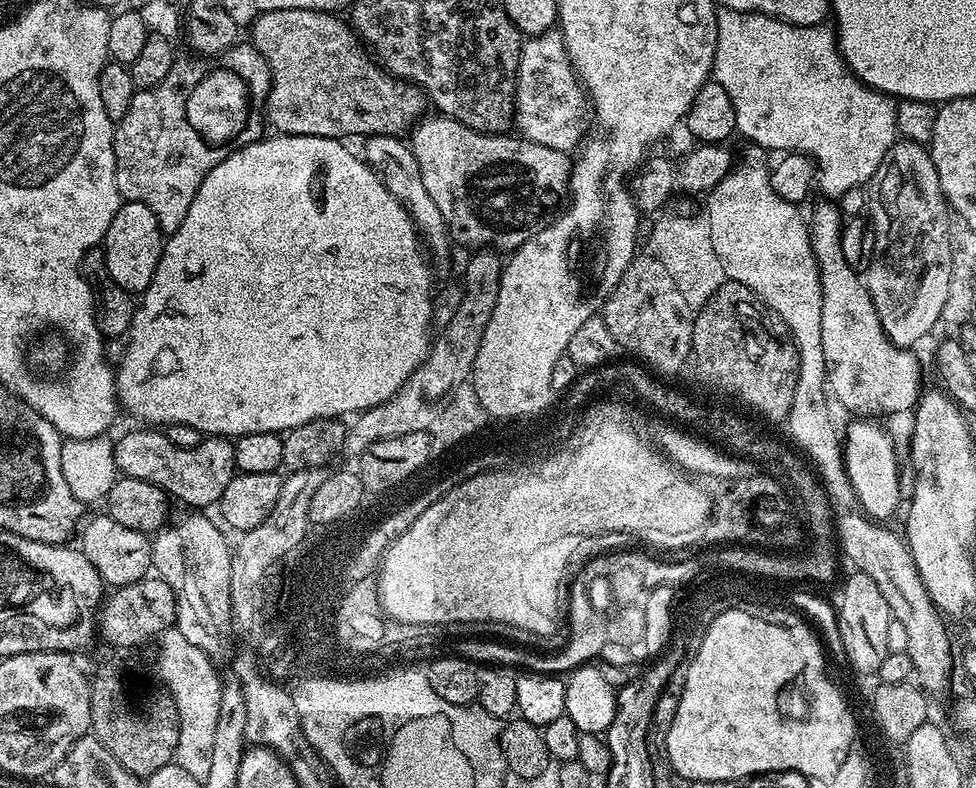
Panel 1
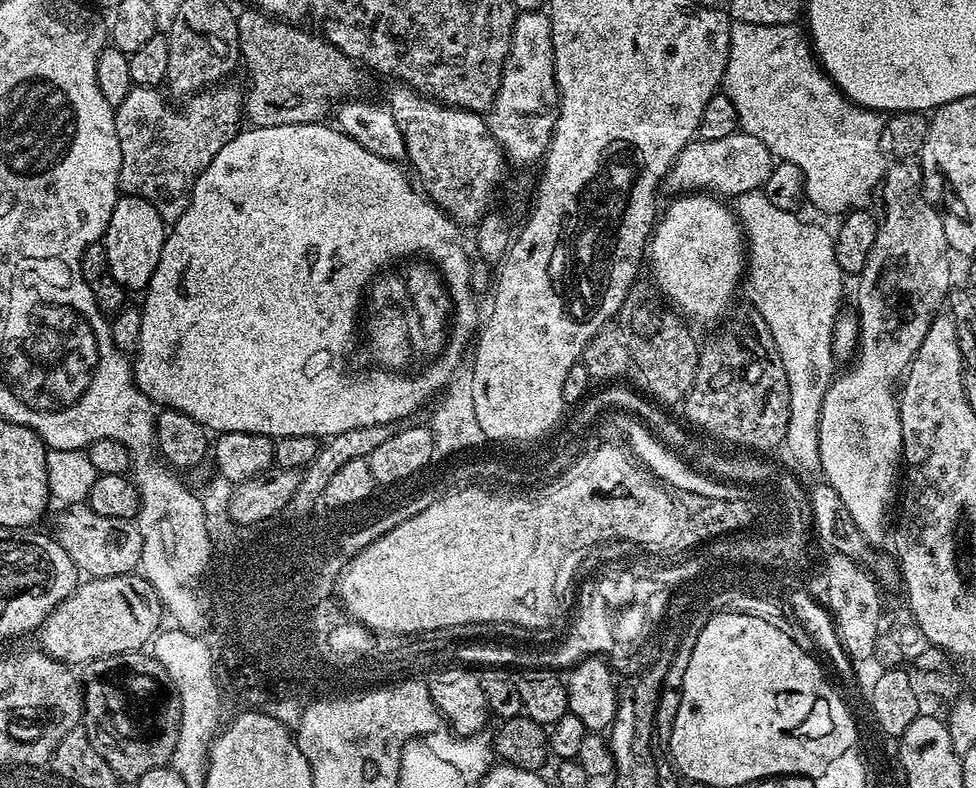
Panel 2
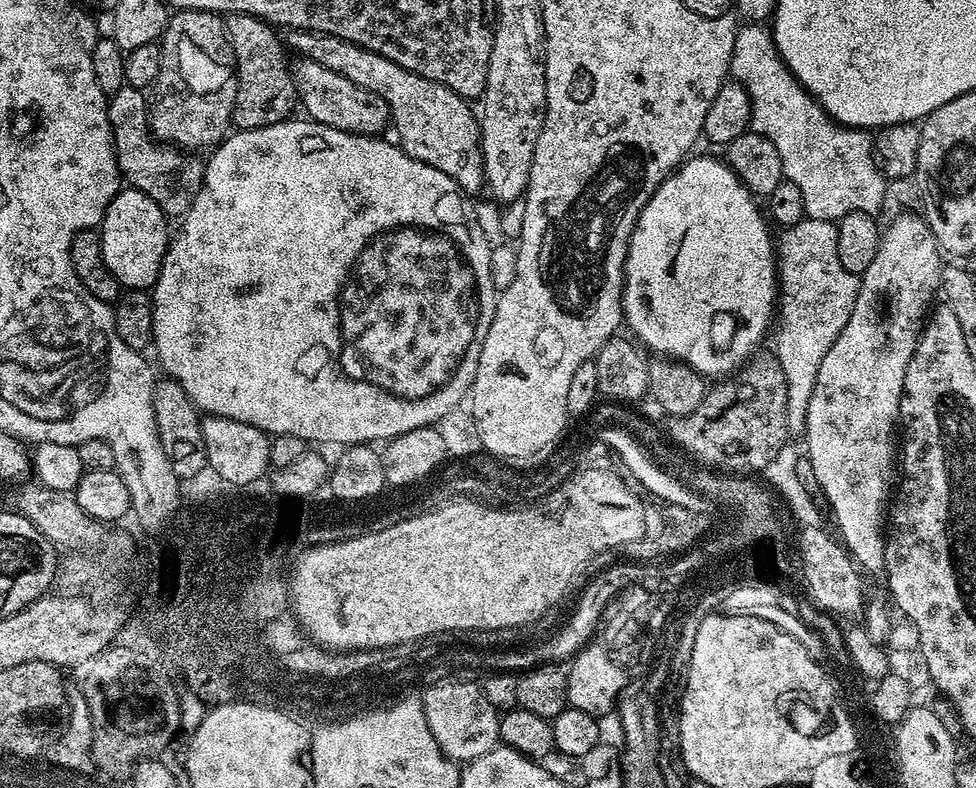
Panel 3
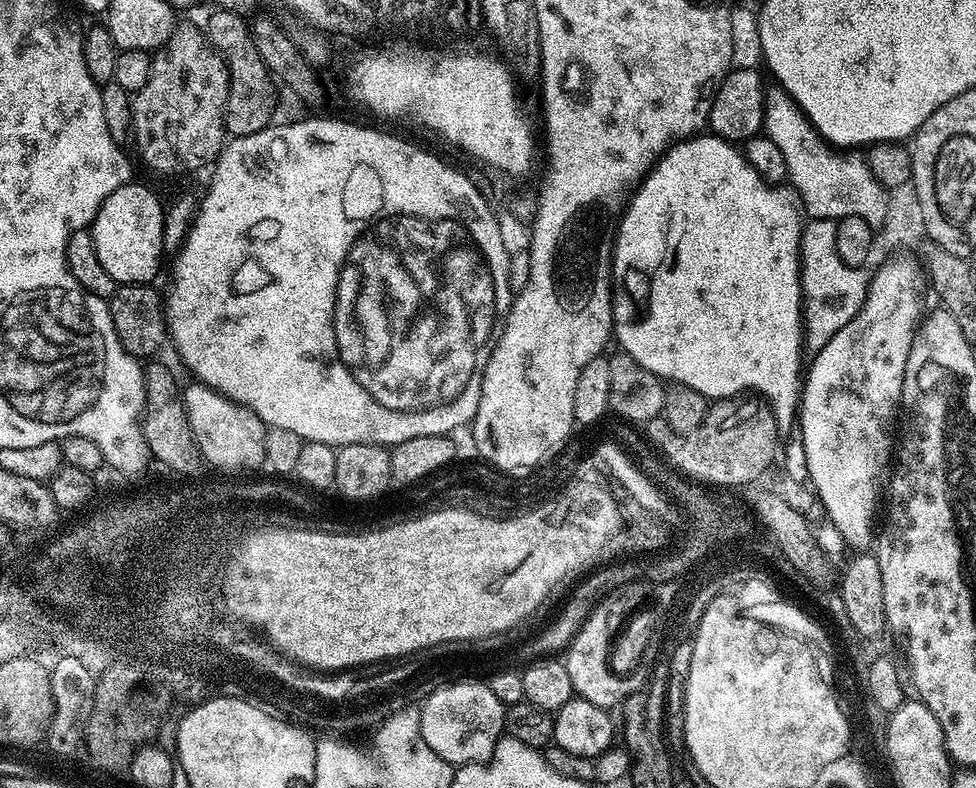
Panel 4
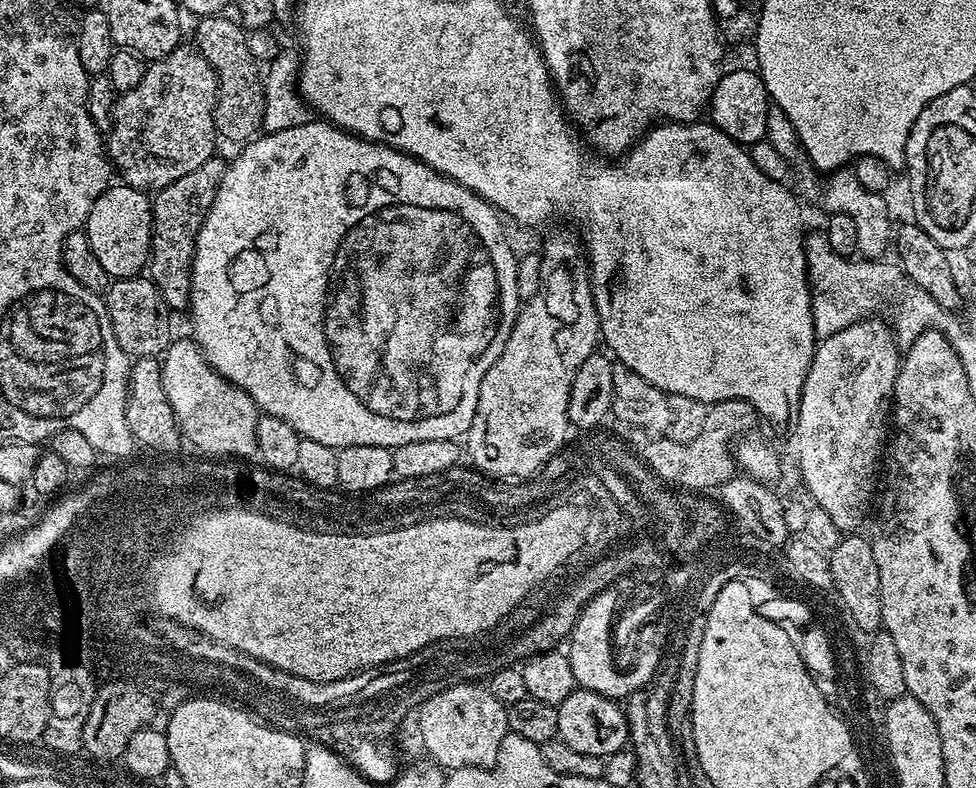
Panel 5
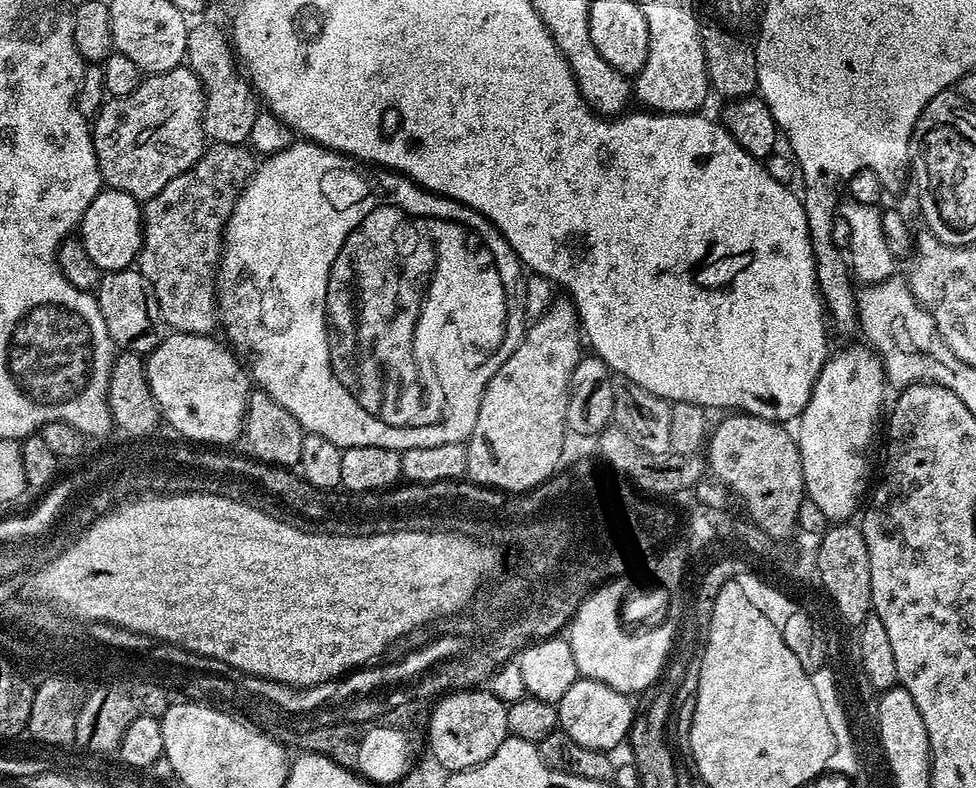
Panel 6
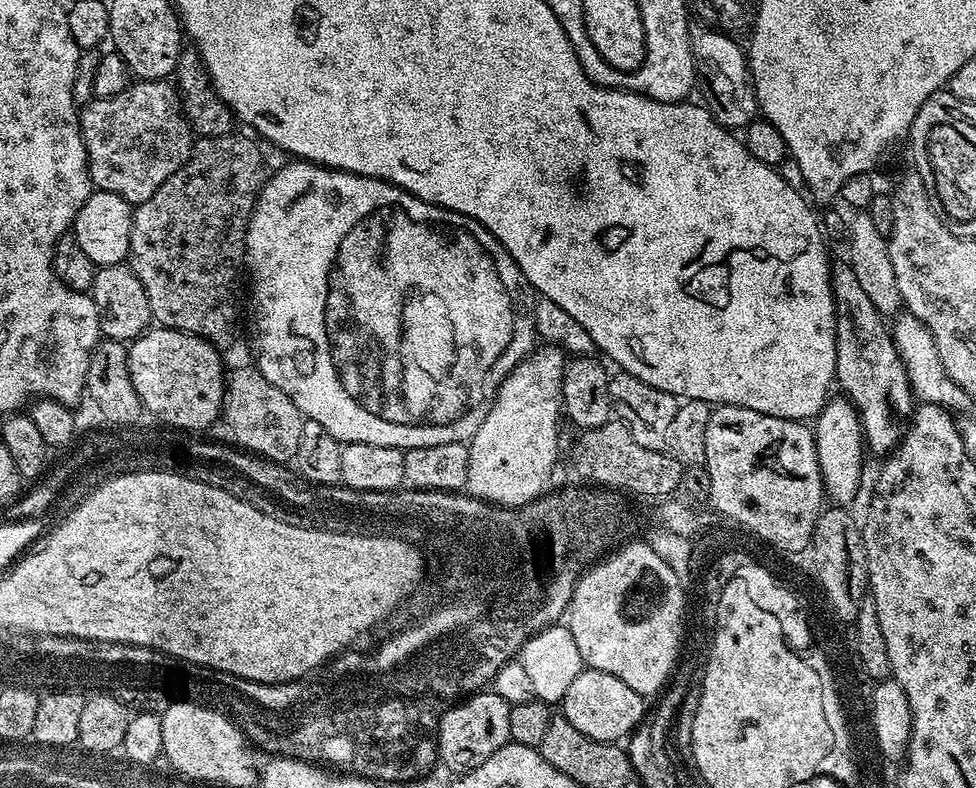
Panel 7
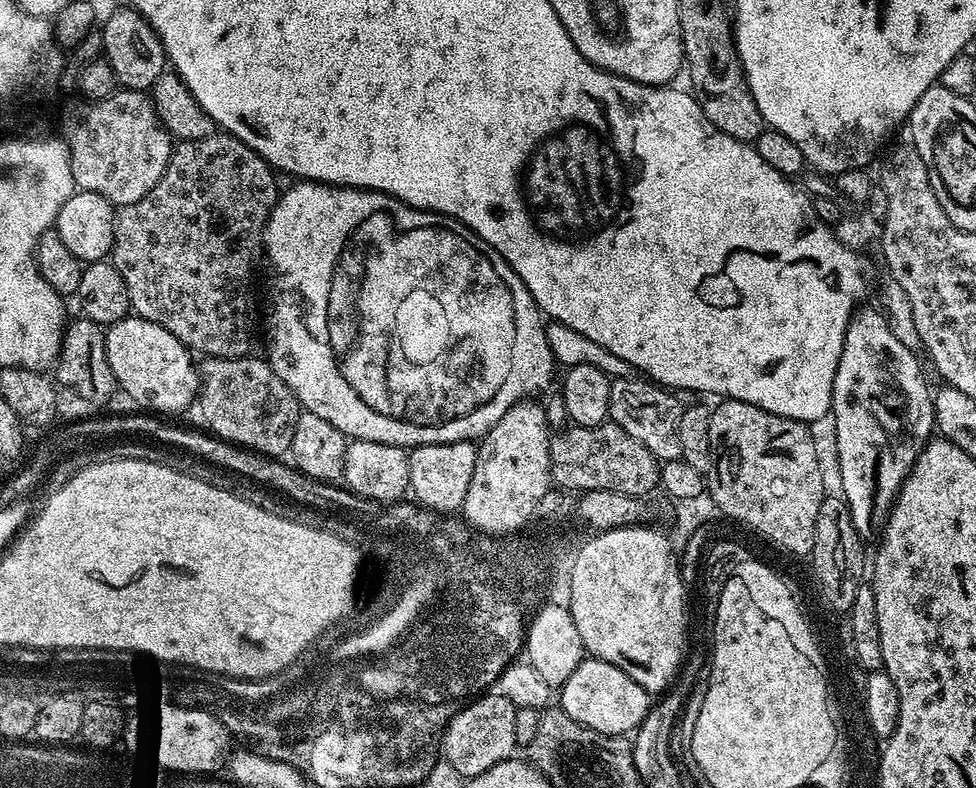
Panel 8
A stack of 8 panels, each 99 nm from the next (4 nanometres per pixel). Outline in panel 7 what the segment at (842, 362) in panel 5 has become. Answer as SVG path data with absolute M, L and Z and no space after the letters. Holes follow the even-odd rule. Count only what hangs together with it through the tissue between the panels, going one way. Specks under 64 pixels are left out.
M844 398L829 399L820 415L814 420L814 435L816 437L816 454L820 474L824 479L824 491L832 496L837 505L851 505L851 500L860 492L860 475L864 472L864 452L866 441L862 429L850 407L849 401Z

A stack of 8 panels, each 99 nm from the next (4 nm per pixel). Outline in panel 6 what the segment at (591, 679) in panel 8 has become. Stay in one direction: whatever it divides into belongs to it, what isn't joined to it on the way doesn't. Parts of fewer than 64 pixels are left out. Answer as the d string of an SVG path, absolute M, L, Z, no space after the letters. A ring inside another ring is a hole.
M578 678L574 682L574 686L570 686L570 690L566 690L566 694L562 694L560 703L556 705L558 710L559 731L565 732L570 738L574 738L574 742L578 742L578 746L586 746L590 750L598 750L599 752L611 753L612 748L616 748L620 743L629 739L630 733L634 727L634 716L632 720L632 704L625 693L614 690L610 686L606 686L597 680L585 680Z

